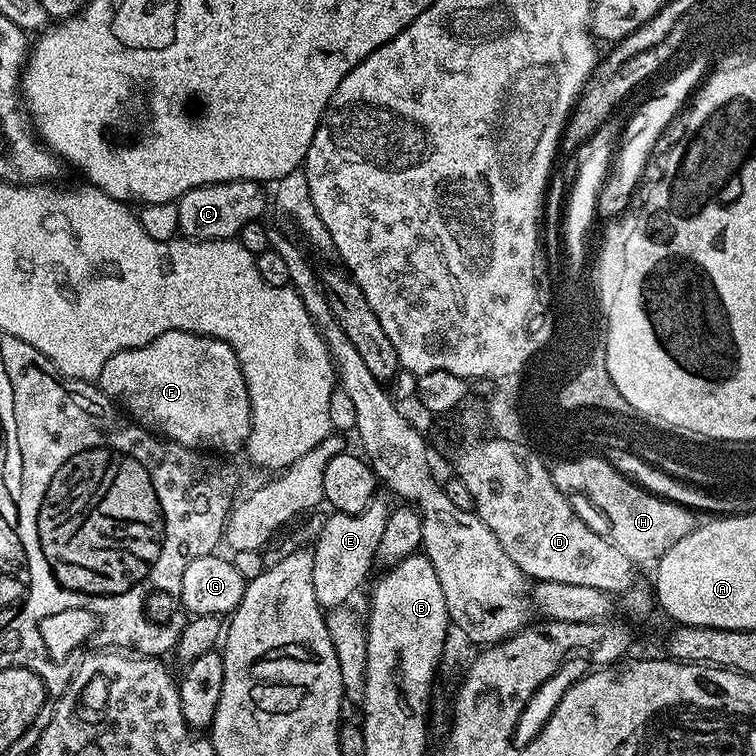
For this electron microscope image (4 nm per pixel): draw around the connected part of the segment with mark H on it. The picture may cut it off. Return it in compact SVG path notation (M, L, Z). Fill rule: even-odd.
M580 454L575 459L557 464L554 467L555 486L573 497L585 496L608 519L612 527L610 539L628 559L637 565L647 560L655 562L678 542L678 538L686 538L686 534L698 527L698 520L692 517L691 507L655 496L616 472L606 459L594 455Z

